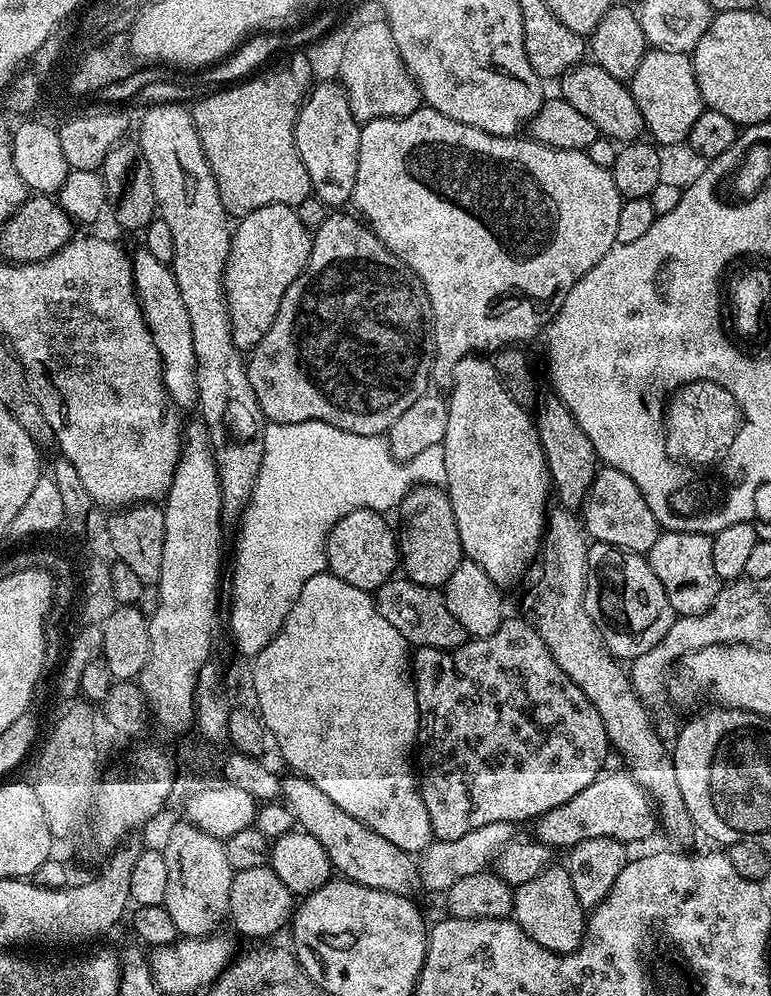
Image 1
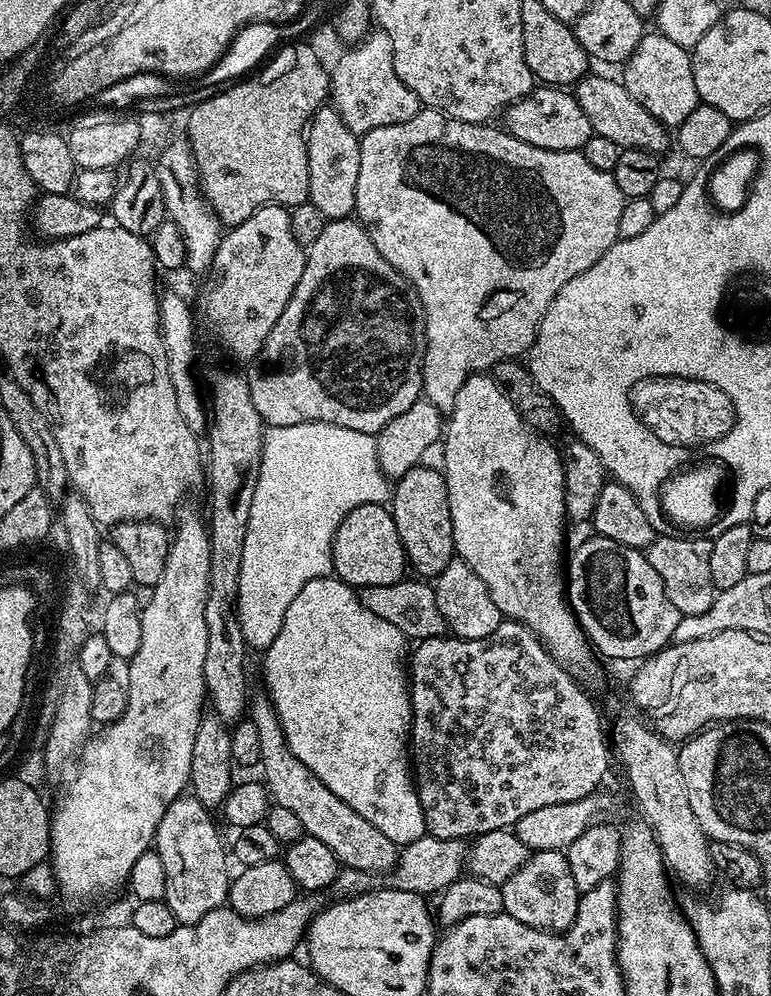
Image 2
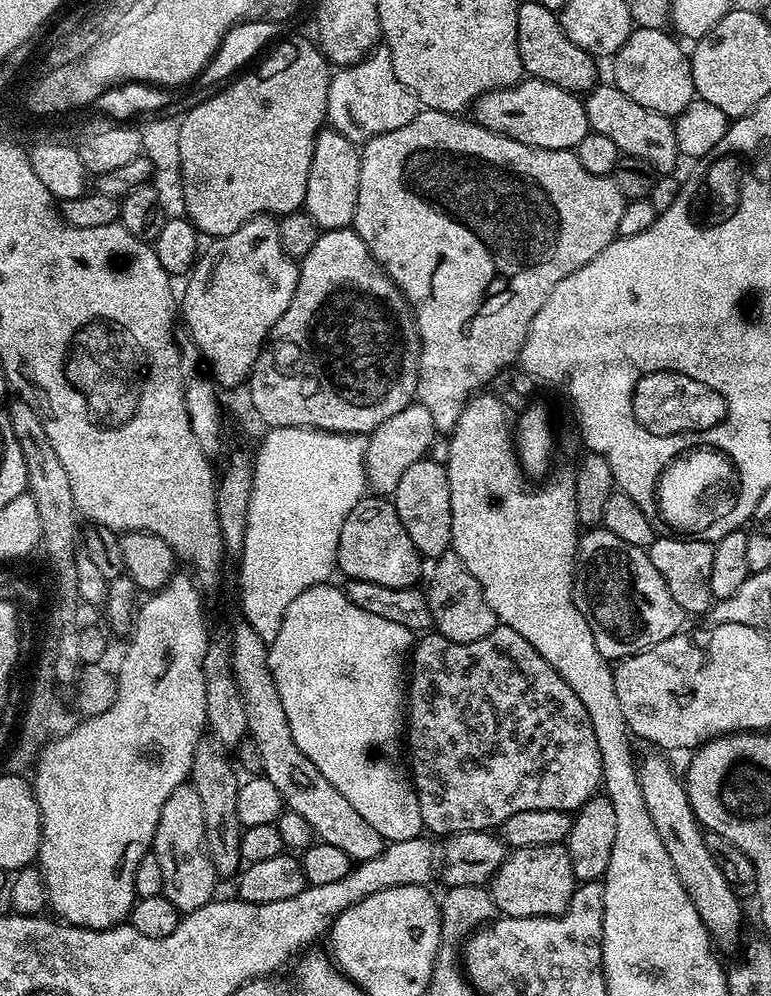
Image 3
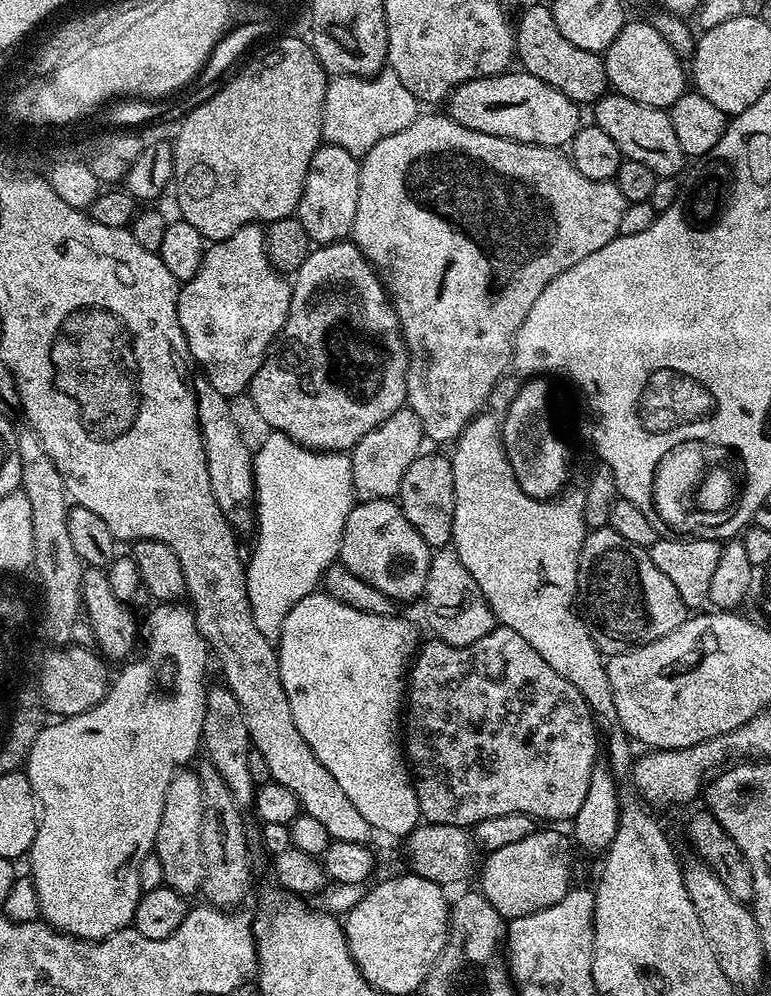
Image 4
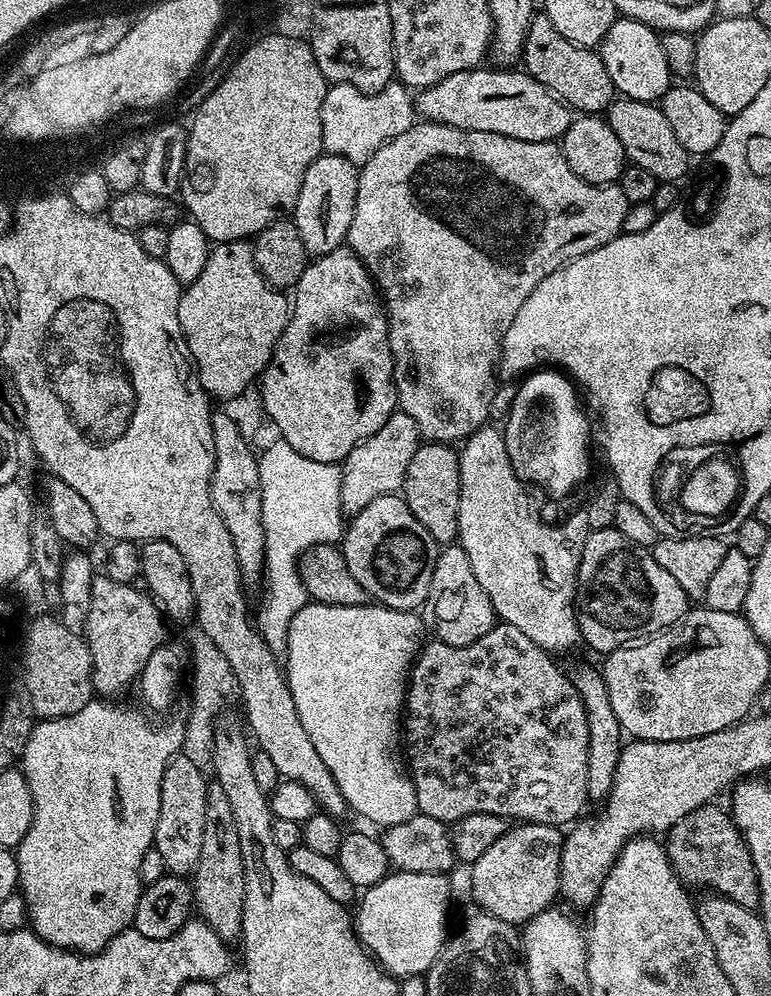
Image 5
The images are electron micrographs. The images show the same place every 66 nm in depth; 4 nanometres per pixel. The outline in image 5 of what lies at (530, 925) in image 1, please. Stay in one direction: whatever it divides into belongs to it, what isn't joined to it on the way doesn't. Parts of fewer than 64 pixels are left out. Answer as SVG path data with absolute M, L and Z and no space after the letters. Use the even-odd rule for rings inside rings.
M520 822L509 827L508 832L486 850L486 854L482 854L482 858L478 858L470 866L475 907L494 914L494 918L502 918L502 922L517 926L527 924L547 908L553 907L560 896L560 859L564 837L565 833L554 824Z

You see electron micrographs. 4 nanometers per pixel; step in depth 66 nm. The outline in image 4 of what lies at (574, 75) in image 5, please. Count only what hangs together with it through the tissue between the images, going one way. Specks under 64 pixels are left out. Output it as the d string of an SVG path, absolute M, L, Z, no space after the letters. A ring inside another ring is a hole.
M547 3L530 5L521 14L520 21L515 21L514 35L516 38L515 59L519 67L525 72L534 74L534 78L546 82L546 86L554 86L554 90L562 90L562 94L566 94L566 98L570 98L574 103L581 106L595 105L596 101L609 91L610 85L603 55L590 50L582 50L582 46L574 46L574 42L566 42L566 37L562 35L562 30L558 30L554 22L554 14Z

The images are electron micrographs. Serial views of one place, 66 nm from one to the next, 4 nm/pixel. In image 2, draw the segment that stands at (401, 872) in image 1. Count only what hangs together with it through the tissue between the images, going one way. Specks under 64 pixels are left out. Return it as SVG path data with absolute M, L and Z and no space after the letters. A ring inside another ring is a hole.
M253 695L250 700L250 719L258 729L262 758L259 767L264 768L263 783L266 785L269 797L275 803L286 806L302 821L305 833L318 838L325 846L330 846L334 854L345 868L362 870L373 874L387 874L396 864L398 846L378 830L378 826L370 826L354 806L346 806L330 786L323 784L290 750L286 742L286 734L282 730L282 722L278 722L278 714L274 710L267 695Z

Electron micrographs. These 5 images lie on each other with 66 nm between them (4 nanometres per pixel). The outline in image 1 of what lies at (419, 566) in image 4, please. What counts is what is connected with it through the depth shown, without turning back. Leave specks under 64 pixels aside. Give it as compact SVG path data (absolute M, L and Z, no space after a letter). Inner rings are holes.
M359 508L339 520L328 535L327 571L342 578L342 582L350 582L350 586L358 586L358 590L369 594L393 579L400 564L400 549L393 525L391 528L384 520L387 519L381 513L369 508Z

